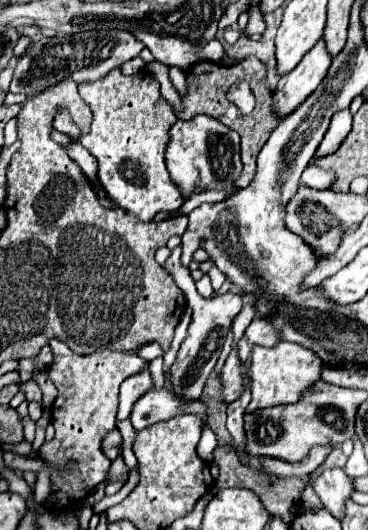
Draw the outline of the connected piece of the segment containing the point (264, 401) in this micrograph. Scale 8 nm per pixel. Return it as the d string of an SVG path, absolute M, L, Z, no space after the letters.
M279 343L277 347L253 347L251 353L251 391L253 399L247 407L249 413L265 407L275 407L275 405L287 405L293 403L301 397L301 391L309 389L315 381L321 377L321 359L313 355L313 351L297 345L297 343Z

